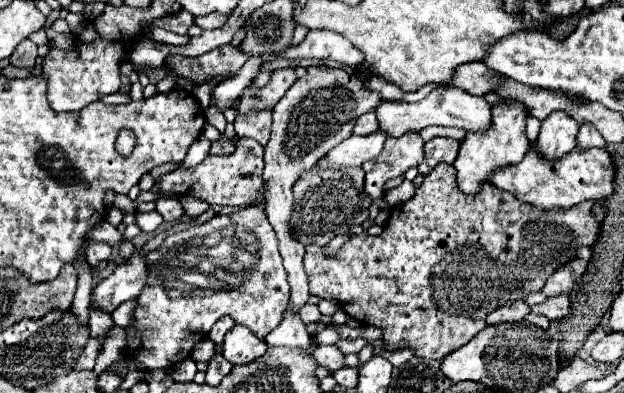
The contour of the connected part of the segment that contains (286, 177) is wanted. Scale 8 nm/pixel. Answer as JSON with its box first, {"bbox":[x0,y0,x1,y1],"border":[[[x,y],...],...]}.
{"bbox":[263,64,381,312],"border":[[[359,64],[353,74],[343,68],[309,66],[307,76],[299,78],[297,88],[289,88],[283,100],[273,110],[273,128],[271,140],[265,146],[263,170],[263,180],[267,184],[267,218],[279,238],[279,250],[283,256],[283,266],[287,270],[287,282],[291,286],[289,304],[291,308],[295,308],[295,312],[299,312],[301,306],[307,304],[309,286],[303,268],[305,246],[301,242],[295,242],[289,226],[289,218],[293,212],[291,186],[295,184],[301,172],[313,168],[331,148],[351,136],[353,124],[361,114],[371,112],[375,106],[379,106],[381,96],[365,88],[365,82],[371,76],[373,72],[365,64]]]}

